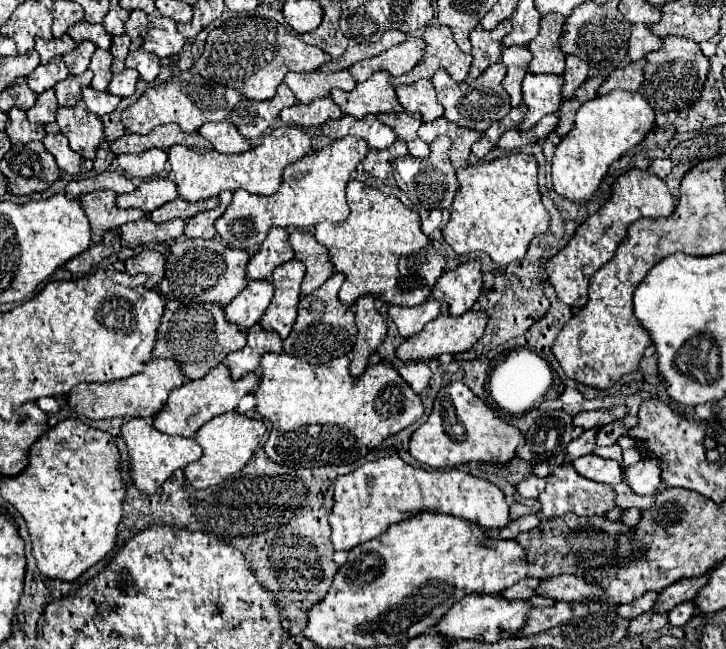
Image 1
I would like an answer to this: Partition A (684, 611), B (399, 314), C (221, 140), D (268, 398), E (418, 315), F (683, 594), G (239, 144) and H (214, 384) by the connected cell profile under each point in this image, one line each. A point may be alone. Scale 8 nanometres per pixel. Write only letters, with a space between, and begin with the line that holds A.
A
B E
C G
D
F
H

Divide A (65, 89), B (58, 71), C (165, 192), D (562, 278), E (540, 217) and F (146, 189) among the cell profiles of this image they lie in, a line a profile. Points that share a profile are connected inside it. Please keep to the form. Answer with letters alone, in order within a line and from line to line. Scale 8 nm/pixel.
A
B
C F
D
E

